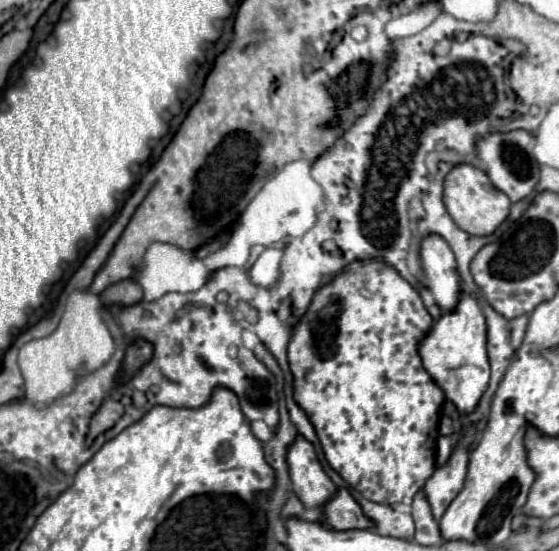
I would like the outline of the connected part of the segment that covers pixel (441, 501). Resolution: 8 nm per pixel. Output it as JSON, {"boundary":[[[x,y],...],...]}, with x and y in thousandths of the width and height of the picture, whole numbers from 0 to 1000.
{"boundary":[[[841,771],[823,793],[819,804],[805,826],[805,833],[794,844],[784,844],[776,851],[776,862],[762,873],[762,902],[769,909],[776,942],[787,942],[798,927],[798,920],[809,913],[812,898],[826,891],[830,869],[834,869],[834,848],[837,848],[837,826],[841,808],[852,804],[859,793],[859,779],[852,771]]]}

